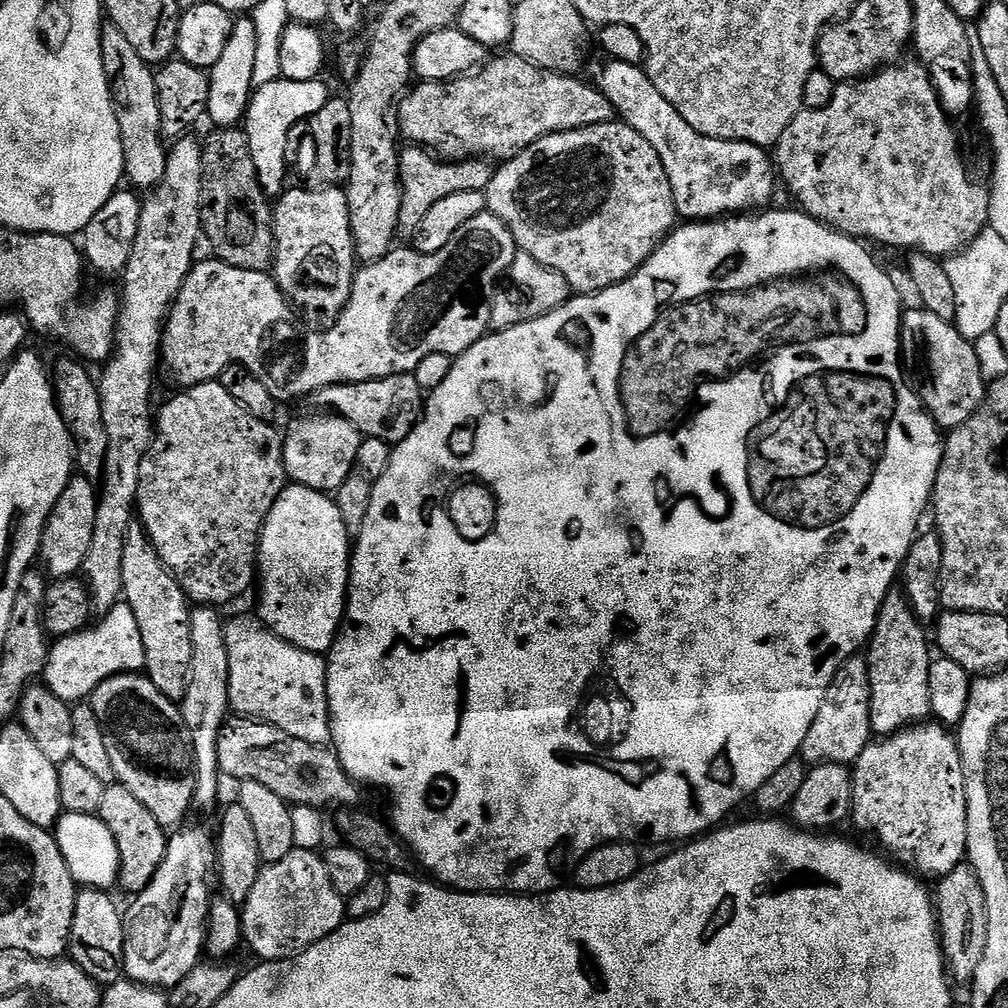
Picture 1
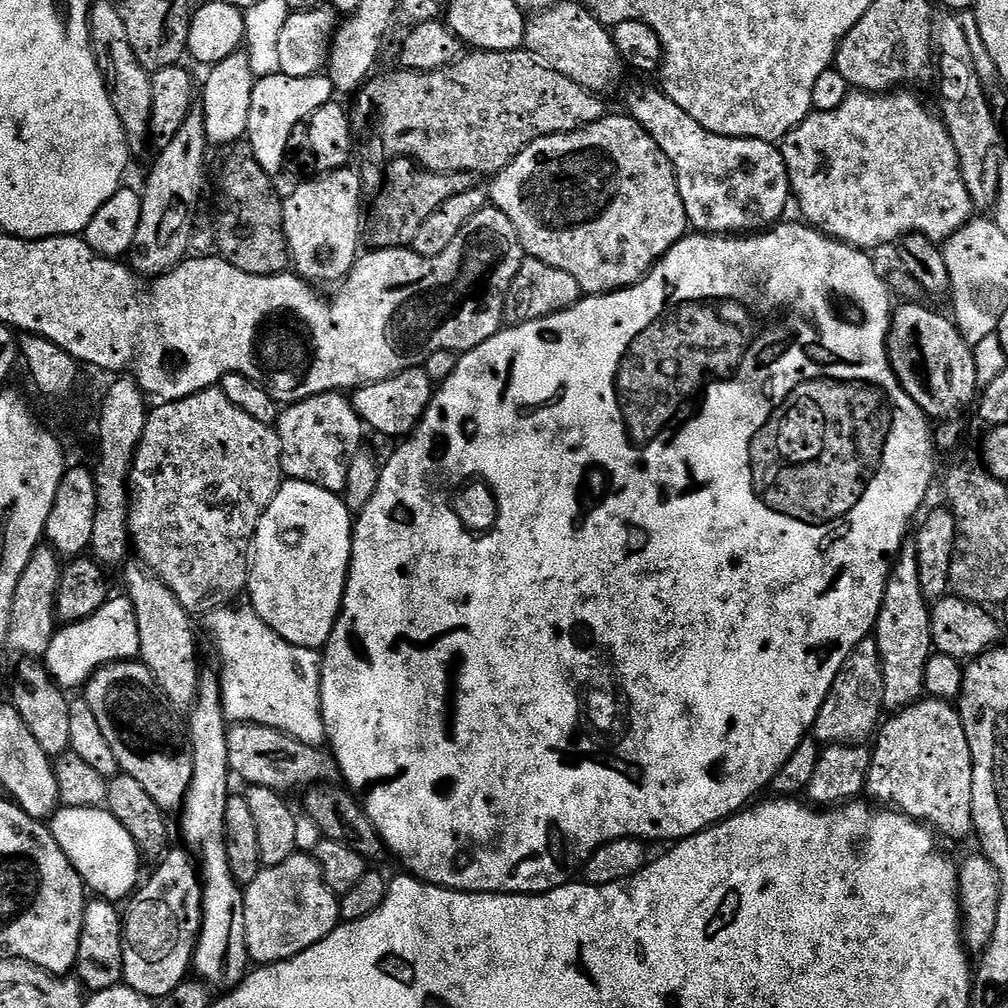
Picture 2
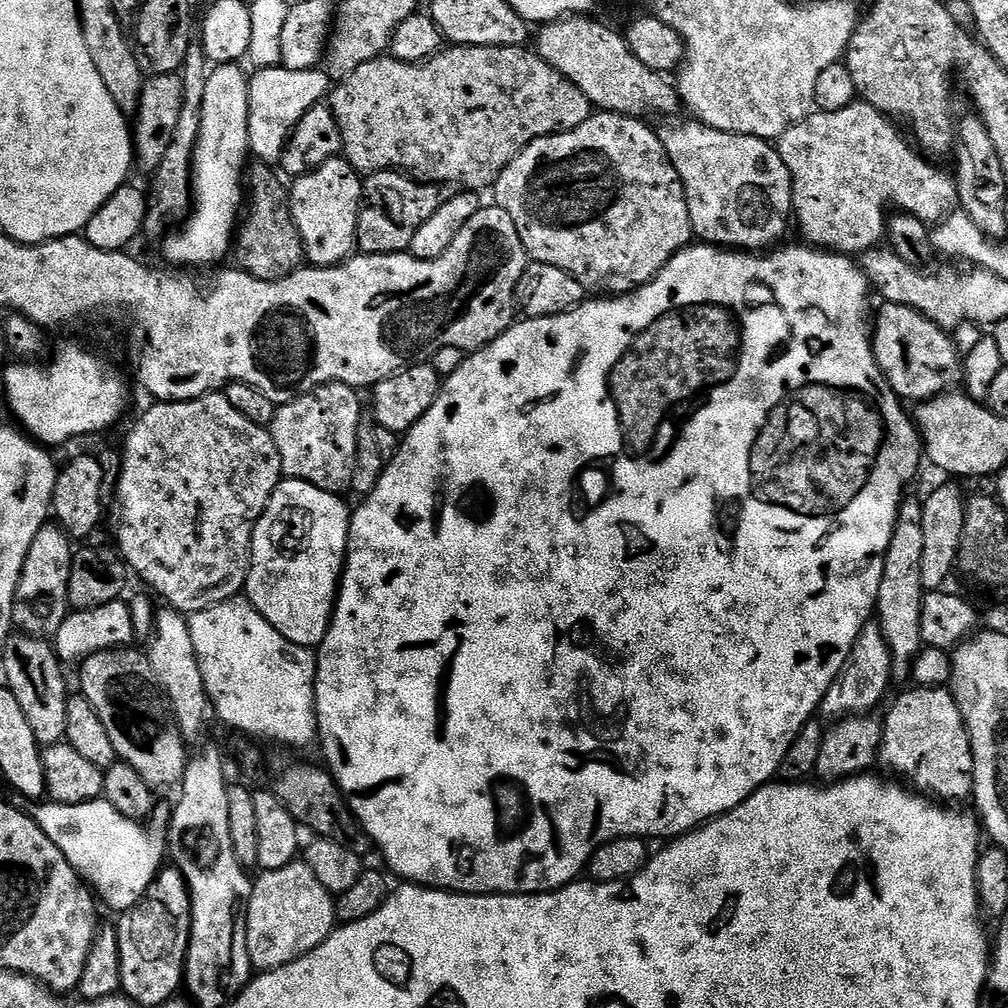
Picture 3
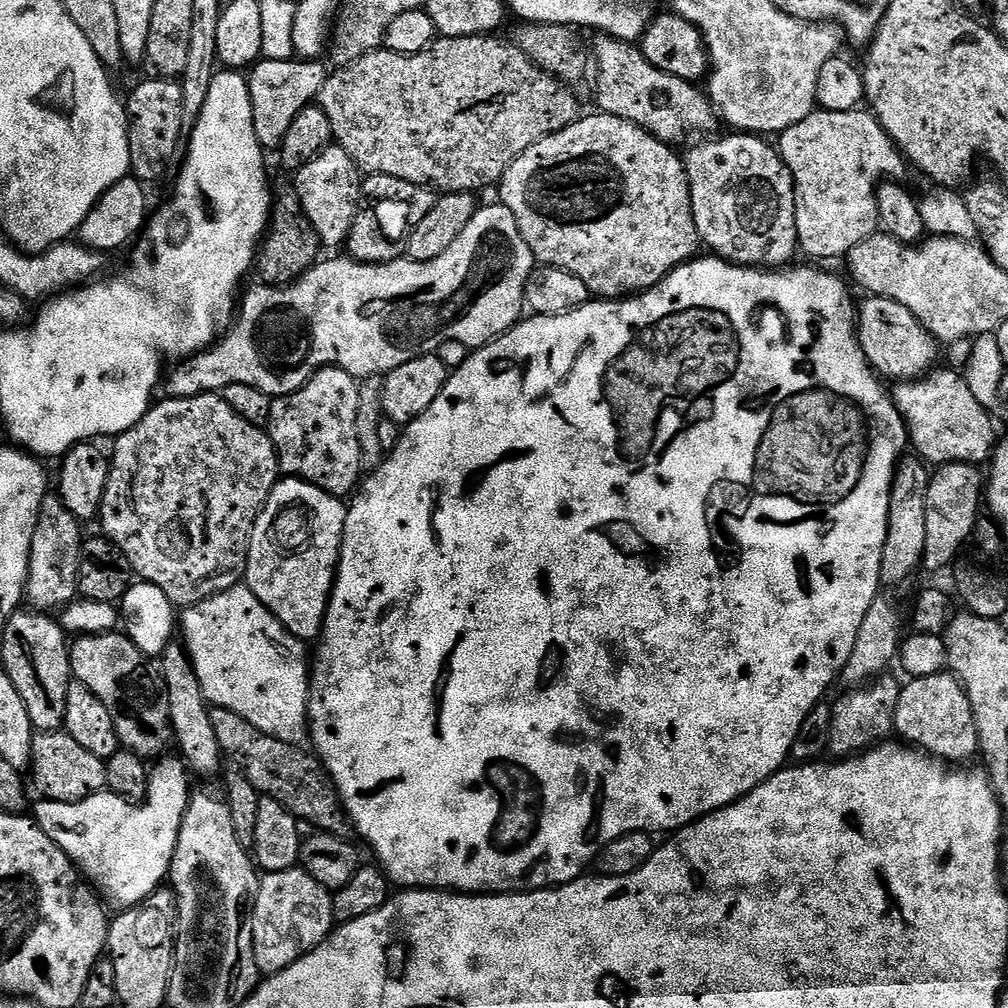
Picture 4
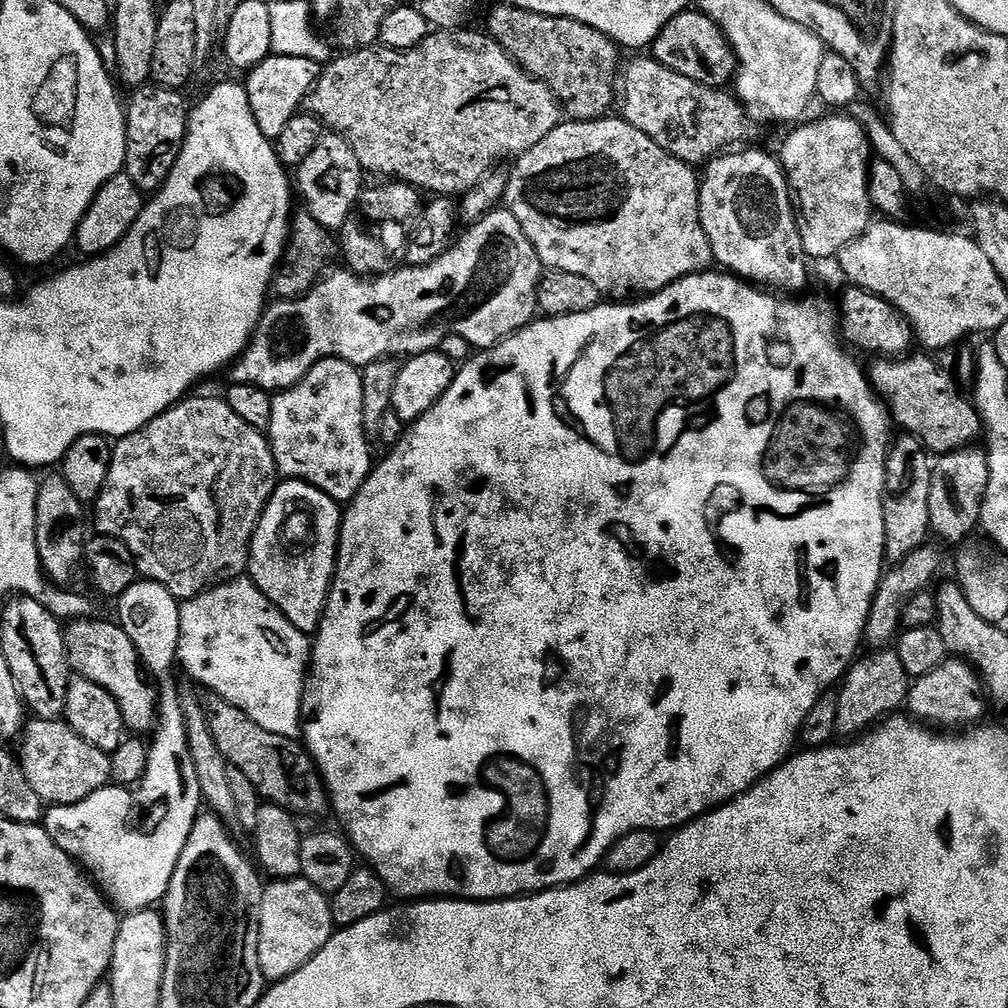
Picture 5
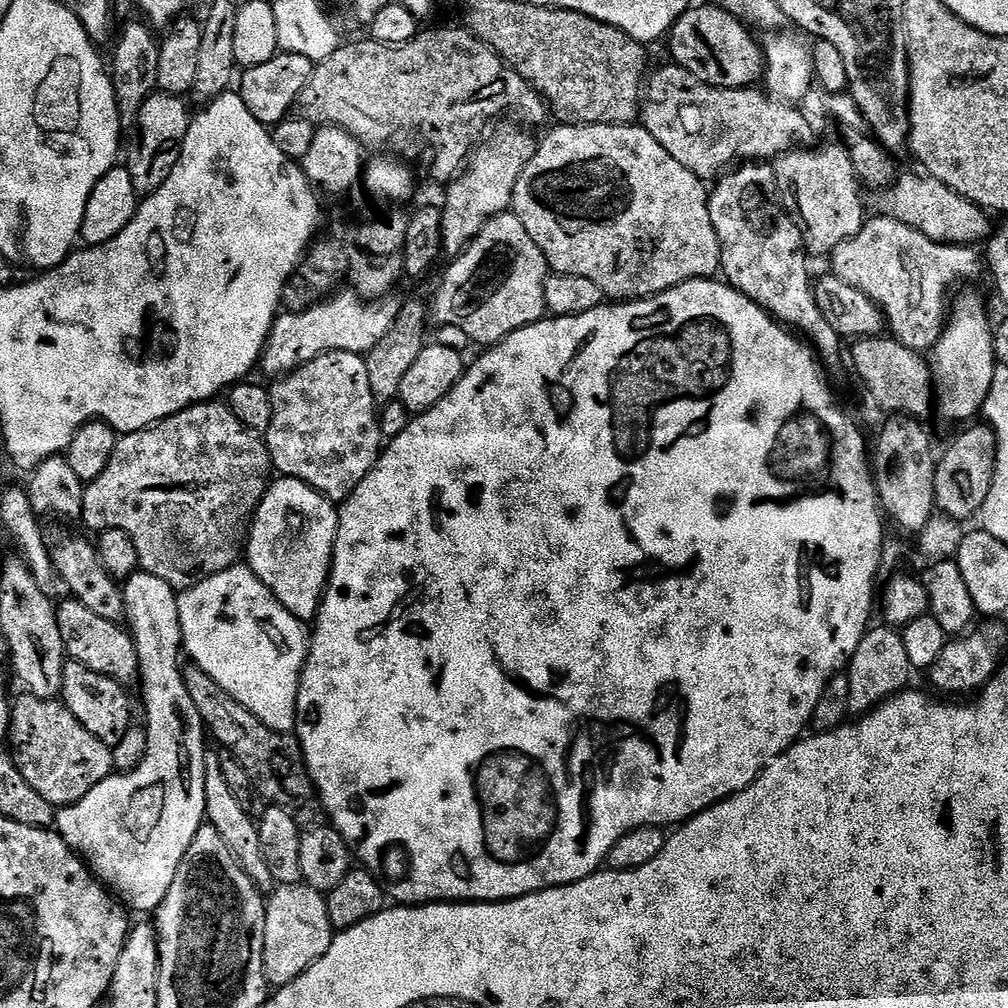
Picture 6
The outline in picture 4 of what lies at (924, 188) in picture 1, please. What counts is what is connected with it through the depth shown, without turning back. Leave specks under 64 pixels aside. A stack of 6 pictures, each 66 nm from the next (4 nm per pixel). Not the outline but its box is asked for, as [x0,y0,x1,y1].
[778,110,906,260]

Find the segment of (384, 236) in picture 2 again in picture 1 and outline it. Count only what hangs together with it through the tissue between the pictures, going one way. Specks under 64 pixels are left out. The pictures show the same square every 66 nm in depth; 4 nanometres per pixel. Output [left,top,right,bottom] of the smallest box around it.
[398,146,493,238]

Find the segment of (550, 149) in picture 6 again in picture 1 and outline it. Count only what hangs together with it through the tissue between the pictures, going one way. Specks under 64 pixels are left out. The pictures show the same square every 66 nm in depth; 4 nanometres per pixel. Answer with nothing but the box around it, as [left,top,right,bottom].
[486,122,678,296]

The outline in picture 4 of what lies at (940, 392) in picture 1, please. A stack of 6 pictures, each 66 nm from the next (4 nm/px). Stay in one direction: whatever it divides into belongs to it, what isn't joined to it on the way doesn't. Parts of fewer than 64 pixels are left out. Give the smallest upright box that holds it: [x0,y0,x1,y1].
[856,295,937,382]

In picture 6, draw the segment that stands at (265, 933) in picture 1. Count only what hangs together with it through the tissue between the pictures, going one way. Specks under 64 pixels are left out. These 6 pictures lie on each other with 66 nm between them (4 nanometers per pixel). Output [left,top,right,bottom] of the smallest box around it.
[262,882,334,989]

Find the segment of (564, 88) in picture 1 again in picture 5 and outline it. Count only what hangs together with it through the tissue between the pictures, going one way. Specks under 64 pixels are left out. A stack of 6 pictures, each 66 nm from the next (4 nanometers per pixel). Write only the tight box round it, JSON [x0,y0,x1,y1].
[303,30,562,198]

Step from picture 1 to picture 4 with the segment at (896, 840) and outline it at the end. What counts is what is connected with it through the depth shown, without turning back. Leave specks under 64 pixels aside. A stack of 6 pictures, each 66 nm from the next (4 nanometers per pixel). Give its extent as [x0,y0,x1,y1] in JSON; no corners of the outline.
[895,670,980,762]

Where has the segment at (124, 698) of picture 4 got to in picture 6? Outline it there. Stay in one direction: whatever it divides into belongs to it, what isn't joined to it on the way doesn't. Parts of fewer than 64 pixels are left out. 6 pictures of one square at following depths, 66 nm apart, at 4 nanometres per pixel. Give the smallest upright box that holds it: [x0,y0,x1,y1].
[58,598,140,686]

